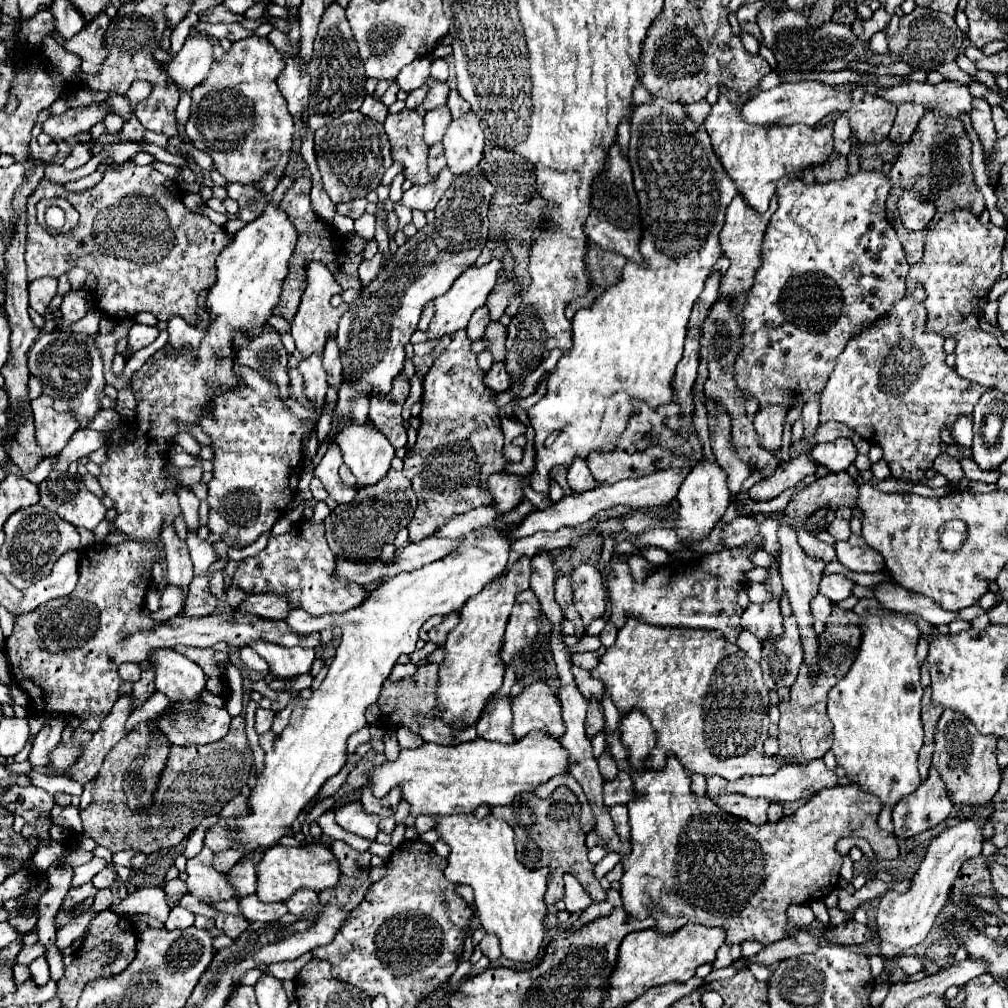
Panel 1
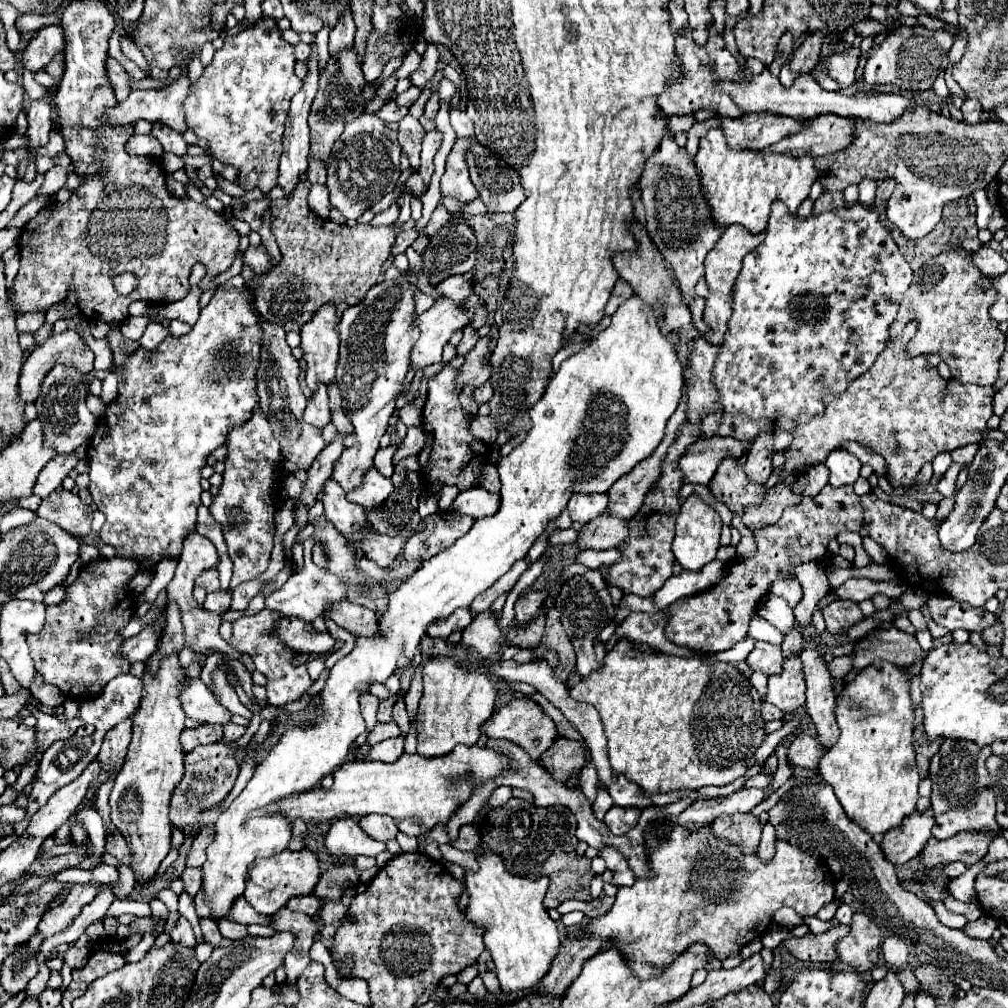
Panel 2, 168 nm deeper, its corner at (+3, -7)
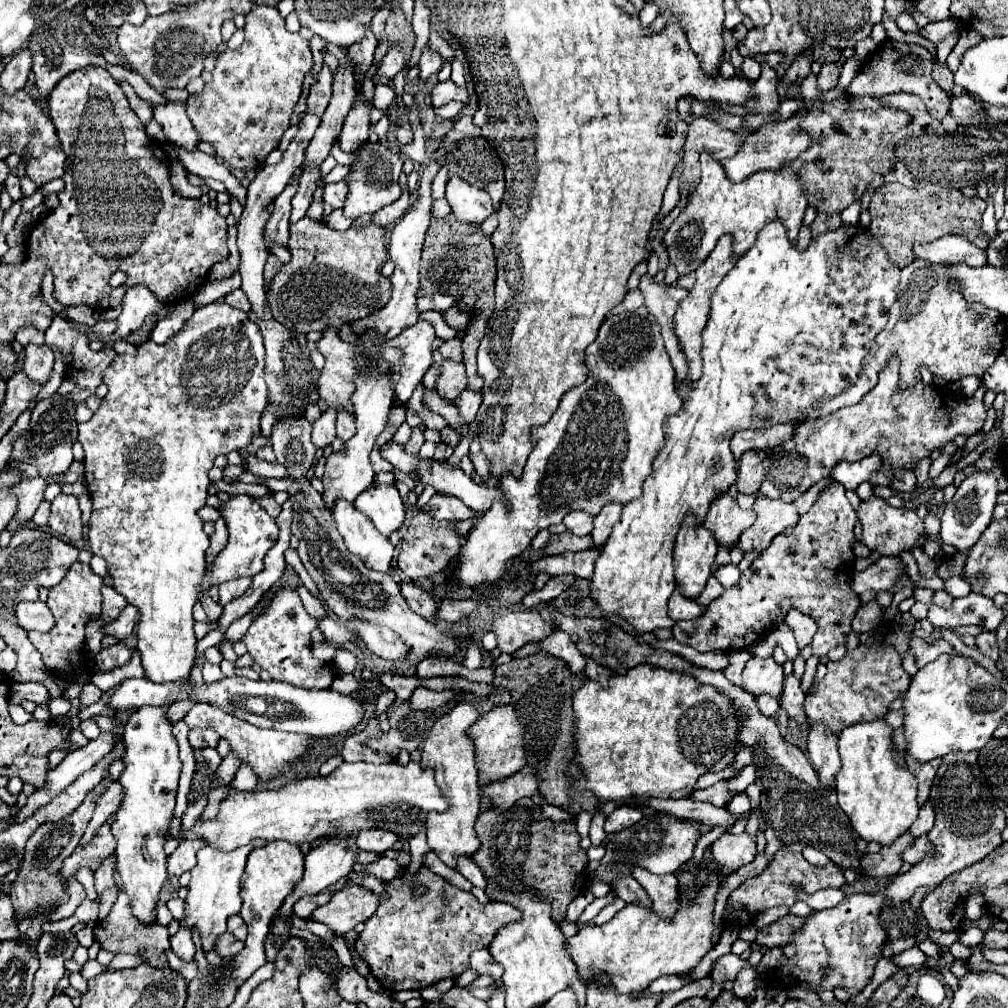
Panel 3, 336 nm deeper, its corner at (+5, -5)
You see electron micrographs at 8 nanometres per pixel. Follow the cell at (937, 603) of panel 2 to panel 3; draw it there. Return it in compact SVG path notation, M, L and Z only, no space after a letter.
M970 593L962 599L954 599L950 609L930 605L928 619L934 627L958 627L958 625L982 625L994 631L1004 619L1004 611L994 605L990 597Z

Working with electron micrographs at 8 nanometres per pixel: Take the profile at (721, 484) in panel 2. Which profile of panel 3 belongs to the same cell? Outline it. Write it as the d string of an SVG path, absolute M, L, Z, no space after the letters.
M724 493L712 503L708 517L704 521L704 527L712 531L720 547L732 549L740 533L744 533L744 529L748 529L754 523L754 519L756 519L754 511L740 509L736 501L728 493Z

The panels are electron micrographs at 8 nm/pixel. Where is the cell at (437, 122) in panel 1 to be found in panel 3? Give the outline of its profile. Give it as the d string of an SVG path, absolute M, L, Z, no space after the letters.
M432 159L430 165L426 165L426 169L422 171L418 195L416 195L414 203L410 205L410 211L394 225L394 229L390 233L388 253L396 265L394 273L390 275L392 299L384 309L376 311L374 315L370 315L366 319L352 323L352 333L358 337L360 337L360 333L364 333L364 329L376 329L376 333L380 333L380 337L384 337L384 341L388 341L388 339L394 339L408 325L414 325L418 321L418 311L416 311L418 269L420 269L420 253L422 253L422 245L424 245L424 235L426 235L426 229L430 225L430 215L432 215L432 179L436 177L436 173L438 173L438 163Z

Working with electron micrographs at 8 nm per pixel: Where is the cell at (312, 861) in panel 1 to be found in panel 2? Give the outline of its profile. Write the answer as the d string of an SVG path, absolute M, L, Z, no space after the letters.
M284 849L282 853L266 859L256 859L250 865L248 879L246 879L246 891L244 897L246 901L262 915L274 915L278 909L286 905L290 897L300 897L300 895L310 895L320 879L320 861L310 849L300 849L300 851L290 851Z

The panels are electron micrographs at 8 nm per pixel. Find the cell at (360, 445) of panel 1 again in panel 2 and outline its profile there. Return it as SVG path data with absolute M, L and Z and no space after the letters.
M372 467L362 477L362 483L354 491L350 491L346 497L366 509L372 509L372 507L380 505L392 493L392 489L394 489L392 481L388 477L384 477L376 467Z

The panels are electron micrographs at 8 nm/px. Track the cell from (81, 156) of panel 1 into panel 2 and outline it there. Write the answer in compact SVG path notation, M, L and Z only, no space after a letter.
M58 165L52 167L52 169L46 173L46 179L44 179L44 183L42 183L38 195L48 195L48 197L54 195L58 189L64 187L66 179L68 179L68 171L66 171L66 167L58 167Z

